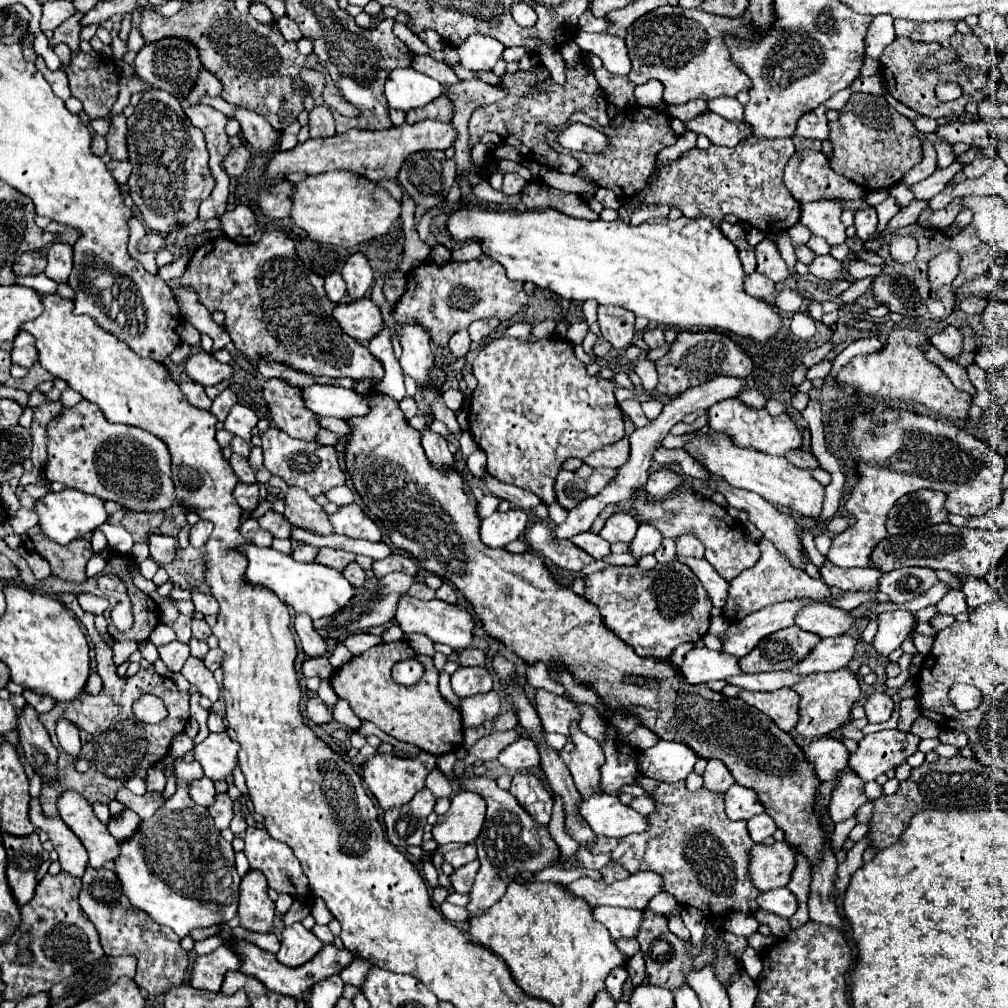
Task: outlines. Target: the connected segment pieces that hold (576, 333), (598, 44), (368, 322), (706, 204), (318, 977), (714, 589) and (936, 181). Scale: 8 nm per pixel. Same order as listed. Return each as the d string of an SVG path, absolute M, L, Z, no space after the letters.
M587 322L573 324L573 326L569 326L569 330L567 330L567 340L569 340L571 344L581 344L587 332L589 332L589 324L587 324Z
M581 32L575 36L575 42L583 52L593 52L603 60L603 68L607 68L615 76L627 76L631 70L631 60L627 54L625 40L611 34L589 34Z
M361 298L361 302L337 304L333 318L339 322L343 332L355 340L367 342L383 328L381 310L371 298Z
M743 138L737 148L715 146L707 150L693 148L681 154L679 160L667 162L645 194L645 204L665 204L679 208L687 218L711 218L715 226L723 222L727 214L735 214L739 220L751 226L777 234L785 232L799 222L801 204L789 194L783 182L783 170L793 156L795 146L791 138Z
M235 940L233 944L235 944L237 952L241 950L241 958L243 958L241 972L243 972L243 974L253 976L253 978L259 978L269 990L273 990L273 992L277 992L277 994L281 992L281 994L293 996L293 998L299 998L305 990L309 990L309 988L315 986L317 982L321 982L321 980L325 980L325 978L329 978L329 976L333 976L333 974L339 974L345 966L349 966L349 962L355 960L353 950L347 950L347 948L339 950L339 948L335 948L333 944L325 944L323 950L321 950L313 960L309 960L305 966L287 968L287 966L281 966L281 962L277 962L275 954L265 952L265 950L261 950L261 948L257 948L255 944L249 944L249 942L245 942L245 940Z
M677 556L677 560L687 564L695 572L695 576L701 580L703 588L709 592L713 606L723 608L725 598L727 598L727 590L729 590L729 582L725 578L721 578L721 574L717 574L717 570L705 558L681 558L681 556Z
M955 161L945 169L937 169L931 176L910 186L910 190L918 200L930 200L943 191L946 184L952 180L953 176L962 171L964 165Z

